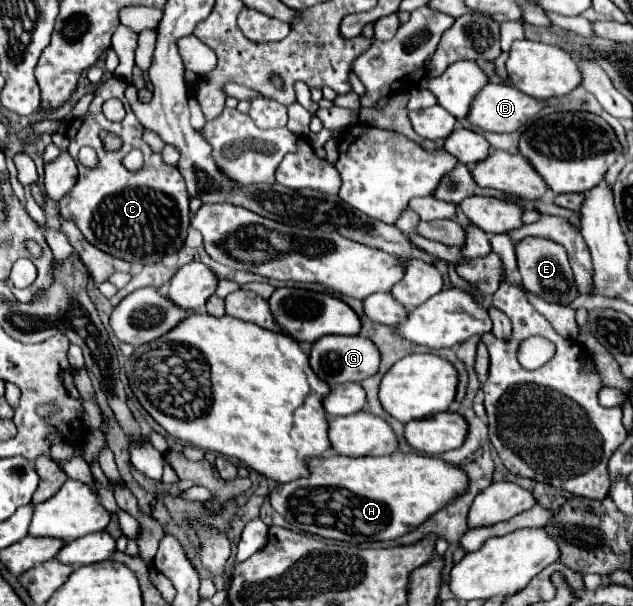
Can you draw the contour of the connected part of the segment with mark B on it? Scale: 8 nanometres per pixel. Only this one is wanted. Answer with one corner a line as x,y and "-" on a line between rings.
487,84
471,102
465,120
487,132
513,132
535,116
545,104
515,86

